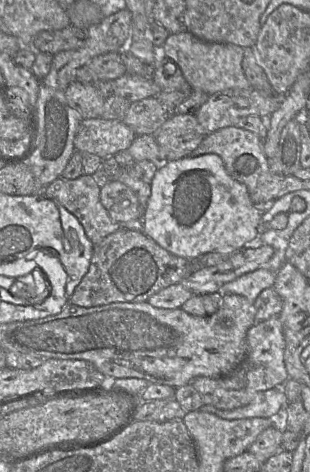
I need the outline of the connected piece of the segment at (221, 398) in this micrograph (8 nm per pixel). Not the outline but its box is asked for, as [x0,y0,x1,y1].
[190,315,289,410]

